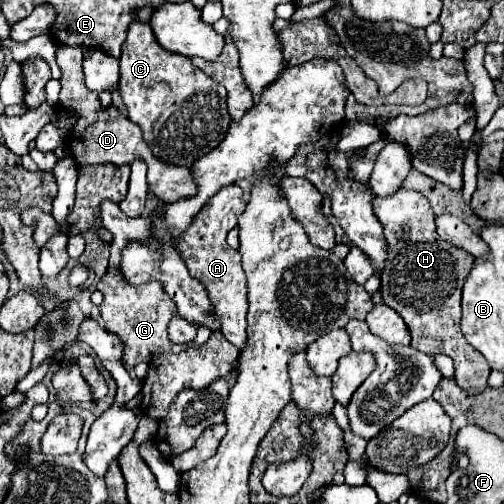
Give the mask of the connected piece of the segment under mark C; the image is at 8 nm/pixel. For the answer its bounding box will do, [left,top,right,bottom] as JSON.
[118,21,230,165]

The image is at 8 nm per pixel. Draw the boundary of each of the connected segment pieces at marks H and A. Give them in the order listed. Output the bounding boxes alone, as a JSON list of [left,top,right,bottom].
[[372,187,490,395],[176,185,248,349]]

